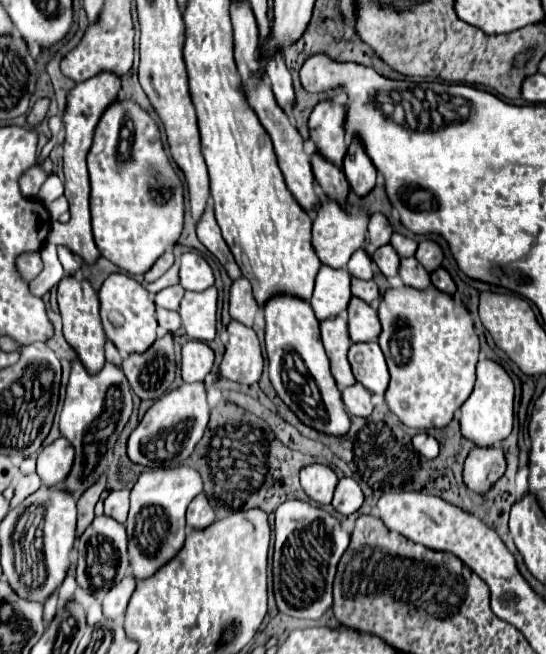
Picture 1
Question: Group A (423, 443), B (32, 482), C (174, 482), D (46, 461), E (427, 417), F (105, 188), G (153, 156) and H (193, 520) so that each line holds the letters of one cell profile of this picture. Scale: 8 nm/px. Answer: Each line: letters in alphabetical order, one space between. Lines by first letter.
A
B
C
D
E
F G
H

